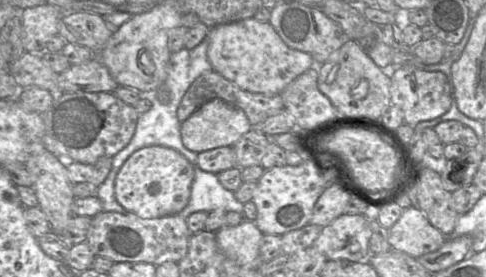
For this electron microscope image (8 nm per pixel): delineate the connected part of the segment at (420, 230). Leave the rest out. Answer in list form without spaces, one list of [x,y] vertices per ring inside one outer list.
[[[415,207],[403,209],[402,215],[388,233],[392,249],[414,258],[440,249],[446,241],[446,236]]]

